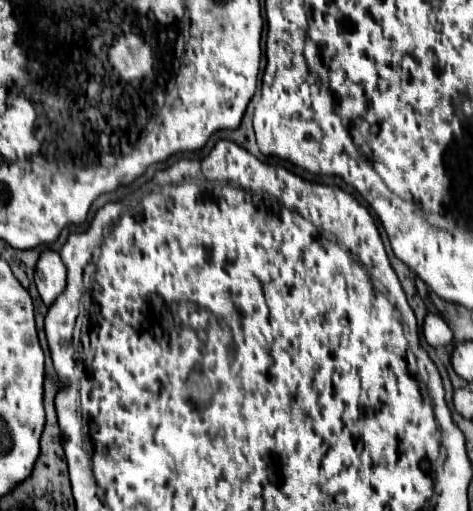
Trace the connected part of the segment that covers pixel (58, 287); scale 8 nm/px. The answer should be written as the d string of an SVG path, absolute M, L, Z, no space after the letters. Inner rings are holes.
M45 250L35 266L35 284L45 306L51 306L65 290L65 266L61 256L53 250Z

